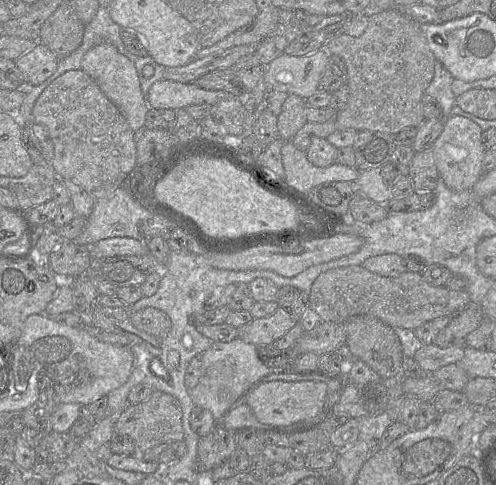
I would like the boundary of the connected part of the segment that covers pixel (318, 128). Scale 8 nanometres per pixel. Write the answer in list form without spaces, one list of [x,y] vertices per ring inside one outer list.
[[[398,8],[365,15],[368,18],[368,25],[361,36],[341,34],[326,45],[325,49],[329,54],[337,55],[345,61],[350,97],[334,119],[323,123],[307,122],[296,133],[291,141],[301,151],[306,152],[313,138],[326,139],[335,131],[371,130],[396,135],[406,127],[418,127],[425,121],[421,99],[433,79],[436,57],[429,48],[421,30],[421,24],[409,18],[404,11],[400,11]]]

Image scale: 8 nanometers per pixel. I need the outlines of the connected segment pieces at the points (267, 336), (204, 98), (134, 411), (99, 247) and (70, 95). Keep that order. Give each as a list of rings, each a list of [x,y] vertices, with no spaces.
[[[278,307],[272,315],[252,319],[248,324],[238,327],[238,338],[255,346],[271,345],[288,332],[296,322],[298,321]]]
[[[162,79],[151,86],[146,100],[150,108],[179,110],[198,104],[214,106],[221,100],[232,97],[234,96],[226,91],[205,90],[195,83]]]
[[[154,391],[147,400],[129,404],[122,411],[115,424],[115,434],[129,436],[134,441],[138,453],[146,453],[162,444],[184,441],[181,405],[174,396]]]
[[[129,237],[107,238],[89,246],[92,260],[121,255],[142,256],[148,253],[148,248],[143,239]]]
[[[82,69],[69,70],[54,79],[40,94],[33,110],[33,121],[43,125],[53,142],[54,156],[50,163],[58,178],[82,187],[94,199],[103,199],[125,185],[137,170],[134,131],[120,110],[101,91],[98,84]]]

